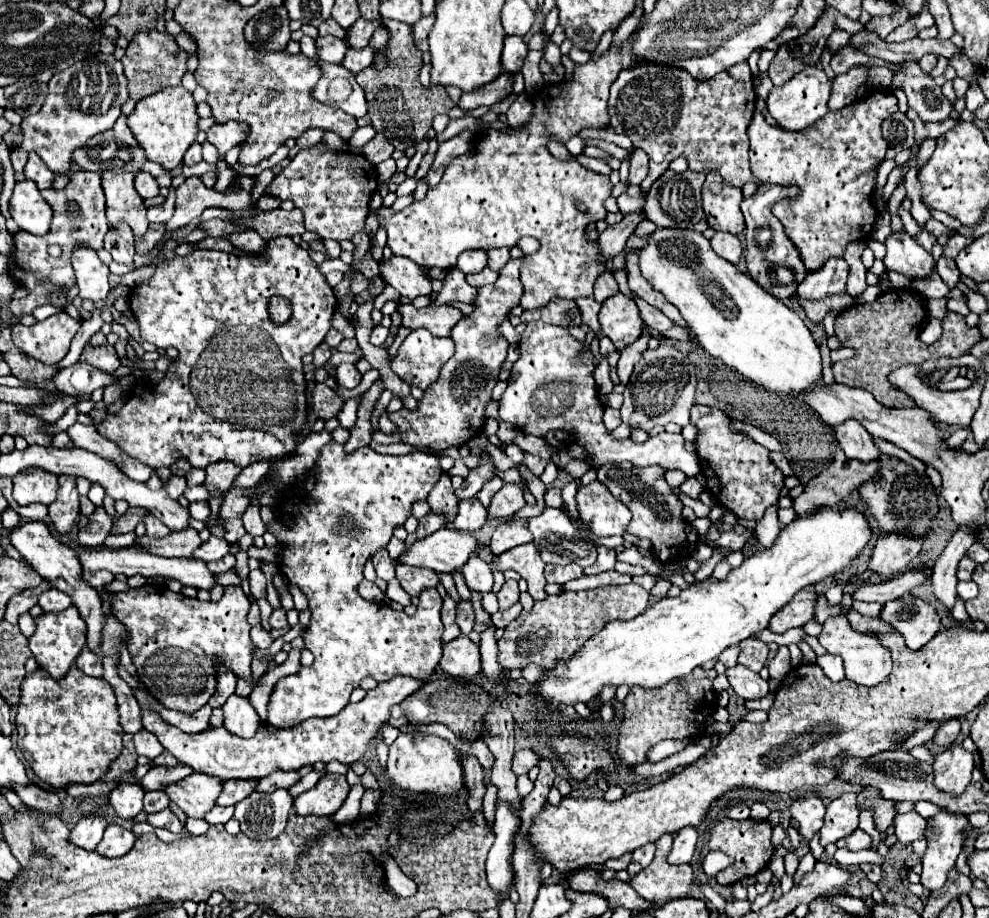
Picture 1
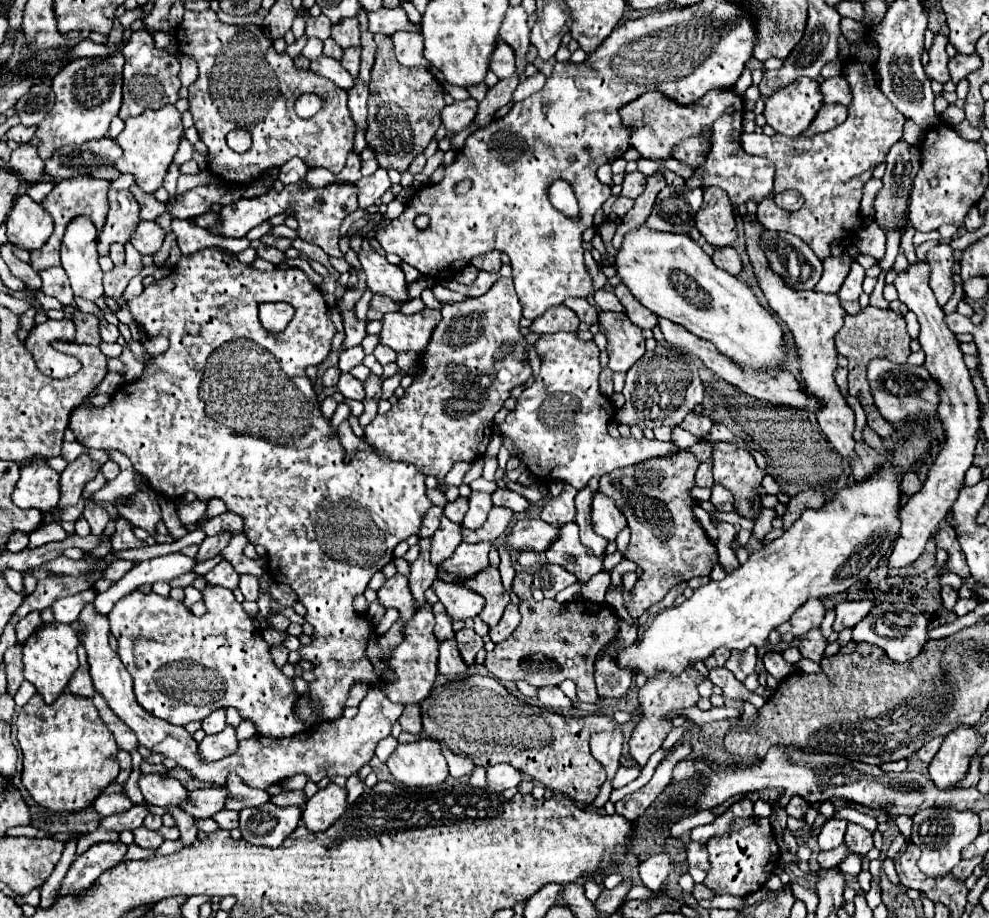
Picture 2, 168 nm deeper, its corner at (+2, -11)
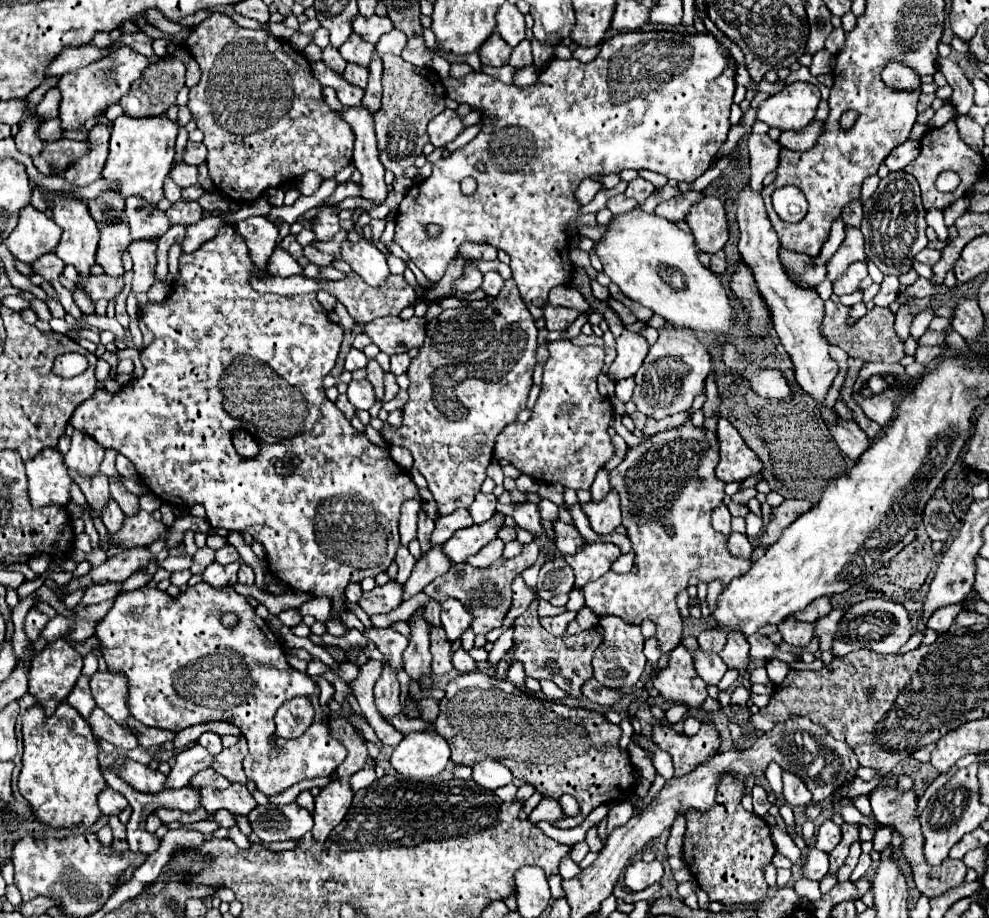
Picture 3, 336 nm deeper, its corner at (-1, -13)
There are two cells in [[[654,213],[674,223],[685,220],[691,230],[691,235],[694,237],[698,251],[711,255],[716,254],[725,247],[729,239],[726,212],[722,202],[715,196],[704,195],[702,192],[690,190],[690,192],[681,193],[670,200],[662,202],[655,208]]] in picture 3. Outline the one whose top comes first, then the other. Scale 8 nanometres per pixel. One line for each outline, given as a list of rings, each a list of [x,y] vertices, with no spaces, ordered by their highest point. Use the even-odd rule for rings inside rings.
[[[696,190],[681,193],[670,200],[668,199],[665,202],[662,202],[662,204],[659,204],[659,206],[655,208],[654,213],[657,214],[657,216],[670,220],[670,222],[676,223],[679,222],[679,220],[683,221],[693,207],[693,204],[696,204],[698,200],[701,200],[703,195],[702,192]]]
[[[703,195],[684,220],[698,251],[713,255],[725,247],[729,239],[728,221],[722,202],[715,196]]]

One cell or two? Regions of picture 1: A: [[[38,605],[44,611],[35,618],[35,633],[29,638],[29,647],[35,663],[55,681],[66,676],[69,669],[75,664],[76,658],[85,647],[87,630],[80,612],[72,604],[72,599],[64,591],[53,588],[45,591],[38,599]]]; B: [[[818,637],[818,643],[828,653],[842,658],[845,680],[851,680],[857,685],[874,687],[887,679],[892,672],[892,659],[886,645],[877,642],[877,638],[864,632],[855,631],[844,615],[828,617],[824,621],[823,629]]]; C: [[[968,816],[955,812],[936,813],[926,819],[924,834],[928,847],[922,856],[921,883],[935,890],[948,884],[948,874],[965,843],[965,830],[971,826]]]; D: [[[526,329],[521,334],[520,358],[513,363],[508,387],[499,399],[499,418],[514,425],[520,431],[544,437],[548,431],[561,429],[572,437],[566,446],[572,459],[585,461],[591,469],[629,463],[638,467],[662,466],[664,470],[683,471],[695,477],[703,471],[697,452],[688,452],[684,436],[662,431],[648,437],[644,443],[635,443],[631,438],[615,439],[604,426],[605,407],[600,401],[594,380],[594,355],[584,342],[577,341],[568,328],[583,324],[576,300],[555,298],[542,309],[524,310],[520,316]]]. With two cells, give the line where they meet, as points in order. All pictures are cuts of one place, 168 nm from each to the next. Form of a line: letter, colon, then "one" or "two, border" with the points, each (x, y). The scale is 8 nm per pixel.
A: two, border (72, 604), (57, 612), (44, 612)
B: one
C: one
D: two, border (526, 324), (530, 321), (541, 319), (545, 322), (567, 328)

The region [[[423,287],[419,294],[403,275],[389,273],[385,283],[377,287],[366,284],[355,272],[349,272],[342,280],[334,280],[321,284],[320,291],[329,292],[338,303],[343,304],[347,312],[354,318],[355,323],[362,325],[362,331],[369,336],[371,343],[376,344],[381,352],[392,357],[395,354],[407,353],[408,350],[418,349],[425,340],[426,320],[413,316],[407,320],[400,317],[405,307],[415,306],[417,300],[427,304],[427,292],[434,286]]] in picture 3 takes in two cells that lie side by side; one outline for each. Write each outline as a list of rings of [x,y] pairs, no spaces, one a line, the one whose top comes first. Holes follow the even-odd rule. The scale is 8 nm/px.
[[[349,272],[342,280],[334,280],[327,282],[327,284],[321,284],[320,291],[329,292],[338,303],[345,306],[347,312],[354,318],[355,323],[363,325],[371,320],[382,318],[382,316],[400,315],[405,307],[415,306],[417,300],[423,300],[423,302],[427,304],[427,292],[434,286],[422,287],[423,292],[419,294],[419,292],[405,280],[402,274],[395,275],[392,273],[389,273],[385,283],[374,287],[366,284],[355,272]]]
[[[400,315],[382,316],[362,325],[362,331],[369,336],[381,352],[392,357],[418,349],[425,340],[426,320],[413,316],[403,320]]]

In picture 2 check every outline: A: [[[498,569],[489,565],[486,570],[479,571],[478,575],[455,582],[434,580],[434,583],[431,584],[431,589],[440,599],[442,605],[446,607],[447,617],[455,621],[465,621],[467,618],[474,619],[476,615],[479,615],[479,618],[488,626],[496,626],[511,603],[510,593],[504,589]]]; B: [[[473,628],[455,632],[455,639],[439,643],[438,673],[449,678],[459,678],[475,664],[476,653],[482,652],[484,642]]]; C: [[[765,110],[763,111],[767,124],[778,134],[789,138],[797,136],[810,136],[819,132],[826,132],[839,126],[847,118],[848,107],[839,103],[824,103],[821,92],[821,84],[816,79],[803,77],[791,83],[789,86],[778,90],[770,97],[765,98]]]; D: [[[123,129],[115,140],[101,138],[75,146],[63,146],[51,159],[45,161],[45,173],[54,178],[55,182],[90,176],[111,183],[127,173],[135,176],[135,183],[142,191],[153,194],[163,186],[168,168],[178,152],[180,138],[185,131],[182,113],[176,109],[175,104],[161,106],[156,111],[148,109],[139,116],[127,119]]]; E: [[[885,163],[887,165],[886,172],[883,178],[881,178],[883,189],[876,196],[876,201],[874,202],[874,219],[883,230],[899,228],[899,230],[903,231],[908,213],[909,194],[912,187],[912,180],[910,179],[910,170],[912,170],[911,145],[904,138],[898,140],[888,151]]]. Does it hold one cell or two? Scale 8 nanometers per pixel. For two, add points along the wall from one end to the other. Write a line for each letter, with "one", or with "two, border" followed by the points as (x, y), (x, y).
A: two, border (458, 581), (482, 597), (483, 604), (479, 614)
B: two, border (455, 639), (457, 650), (468, 666)
C: two, border (825, 103), (817, 111), (803, 134)
D: two, border (115, 140), (122, 153), (113, 165), (122, 173)
E: one

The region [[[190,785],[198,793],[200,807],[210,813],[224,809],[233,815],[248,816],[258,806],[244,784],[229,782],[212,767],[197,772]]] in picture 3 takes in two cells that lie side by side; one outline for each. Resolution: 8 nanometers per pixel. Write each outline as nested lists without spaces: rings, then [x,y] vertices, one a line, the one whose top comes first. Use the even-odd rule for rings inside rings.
[[[212,767],[197,772],[190,780],[192,787],[210,787],[216,790],[225,790],[229,788],[230,784],[232,782],[229,782],[221,774],[217,774]]]
[[[232,783],[225,790],[210,787],[194,787],[194,789],[198,793],[200,807],[210,813],[224,809],[233,815],[248,816],[258,806],[244,784]]]

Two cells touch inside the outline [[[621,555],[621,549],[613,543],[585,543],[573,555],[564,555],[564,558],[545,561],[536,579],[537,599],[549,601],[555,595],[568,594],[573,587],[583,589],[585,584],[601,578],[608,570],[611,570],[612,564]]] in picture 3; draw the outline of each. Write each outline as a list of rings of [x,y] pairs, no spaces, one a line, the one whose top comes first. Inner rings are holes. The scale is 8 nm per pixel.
[[[585,543],[573,555],[564,555],[564,560],[573,569],[574,587],[581,590],[611,570],[621,555],[621,549],[613,543]]]
[[[564,558],[545,561],[536,579],[537,599],[549,601],[555,595],[568,594],[573,590],[574,585],[573,569]]]

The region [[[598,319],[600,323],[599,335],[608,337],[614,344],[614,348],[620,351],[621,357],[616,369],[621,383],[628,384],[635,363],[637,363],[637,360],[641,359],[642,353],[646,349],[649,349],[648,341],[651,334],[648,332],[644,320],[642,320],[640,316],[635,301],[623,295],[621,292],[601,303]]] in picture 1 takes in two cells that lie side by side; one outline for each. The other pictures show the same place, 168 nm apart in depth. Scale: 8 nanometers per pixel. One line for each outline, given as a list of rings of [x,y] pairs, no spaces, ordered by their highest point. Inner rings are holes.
[[[621,292],[601,303],[598,313],[601,336],[606,336],[617,351],[640,338],[646,328],[634,300]]]
[[[644,328],[639,339],[636,339],[636,341],[633,341],[628,347],[619,352],[621,357],[616,369],[621,383],[628,384],[635,363],[637,363],[637,360],[641,359],[642,353],[646,349],[649,349],[648,341],[650,337],[651,334],[648,332],[647,328]]]

